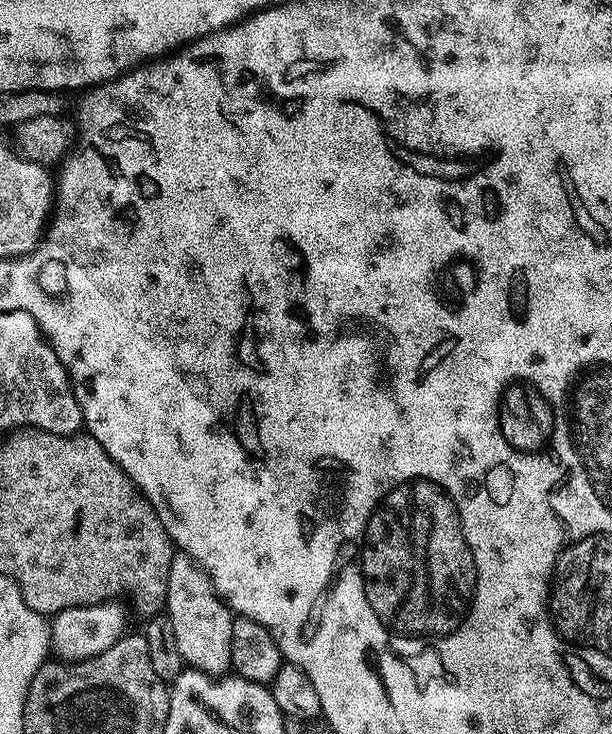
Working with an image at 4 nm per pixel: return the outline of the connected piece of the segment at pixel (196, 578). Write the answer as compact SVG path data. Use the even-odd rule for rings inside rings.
M173 555L168 579L166 615L172 620L178 652L189 669L220 678L231 669L230 638L234 613L216 595L210 578L189 556Z

